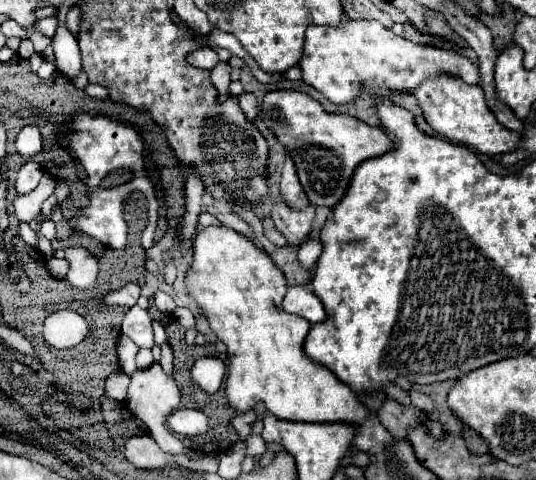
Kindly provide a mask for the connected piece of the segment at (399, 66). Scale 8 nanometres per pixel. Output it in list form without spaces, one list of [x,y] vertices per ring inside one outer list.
[[[344,17],[344,21],[336,29],[320,25],[310,25],[306,29],[300,69],[304,83],[312,85],[330,103],[336,105],[354,103],[362,89],[414,93],[422,81],[440,75],[458,77],[468,85],[480,83],[478,67],[460,53],[428,45],[416,45],[404,37],[396,37],[378,21],[352,21],[348,17]]]

